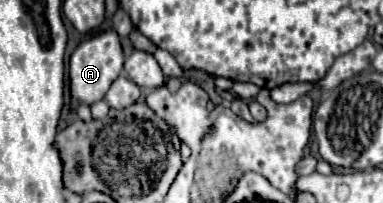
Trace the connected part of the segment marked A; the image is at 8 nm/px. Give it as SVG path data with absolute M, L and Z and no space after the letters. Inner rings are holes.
M104 30L104 32L96 34L96 36L84 40L82 44L78 44L78 48L70 56L72 100L84 96L86 104L94 104L100 98L104 98L106 90L112 86L112 82L122 72L122 64L124 64L124 54L122 54L122 46L120 46L118 34L114 30Z

